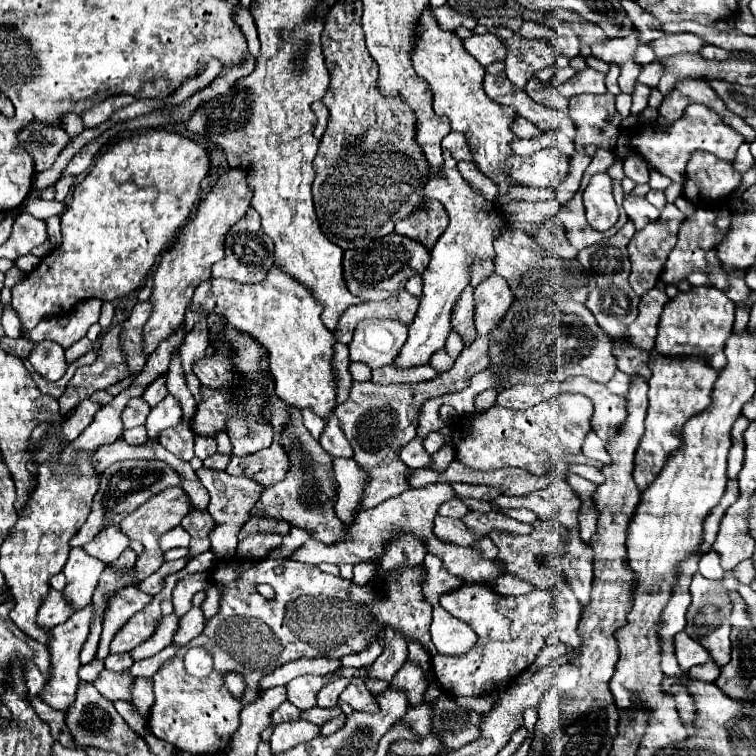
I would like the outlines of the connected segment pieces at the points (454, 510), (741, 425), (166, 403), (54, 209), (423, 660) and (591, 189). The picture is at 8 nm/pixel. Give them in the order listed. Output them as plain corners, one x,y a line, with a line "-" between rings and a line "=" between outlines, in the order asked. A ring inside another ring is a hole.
454,498
440,505
437,513
445,517
452,517
452,518
460,519
468,511
469,511
469,508
462,501
=
742,415
734,427
732,427
732,449
728,453
728,477
730,479
738,479
738,471
742,469
744,463
744,443
742,443
742,433
744,429
750,425
750,421
=
166,395
162,403
150,411
146,419
146,429
150,439
158,439
160,431
166,427
174,427
182,421
182,405
174,395
=
32,199
26,205
26,211
30,211
38,219
50,219
54,215
62,215
64,203
56,200
=
408,643
408,661
418,665
424,675
432,675
430,673
430,655
420,643
=
607,172
594,175
590,185
584,191
586,217
596,231
608,231
618,221
618,207
614,203
612,191
612,179
-
598,181
604,181
604,183
598,183
-
602,185
606,185
606,191
602,191

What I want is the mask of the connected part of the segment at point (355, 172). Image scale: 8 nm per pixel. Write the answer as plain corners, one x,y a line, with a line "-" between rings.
338,1
326,15
326,27
322,33
322,49
330,71
330,85
320,99
328,107
328,127
320,139
320,149
314,159
314,183
312,197
316,215
326,237
342,249
364,247
366,243
390,235
394,225
410,217
422,199
422,185
430,177
430,169
422,149
414,143
414,111
402,103
402,99
386,99
378,91
378,65
366,51
362,33
362,3

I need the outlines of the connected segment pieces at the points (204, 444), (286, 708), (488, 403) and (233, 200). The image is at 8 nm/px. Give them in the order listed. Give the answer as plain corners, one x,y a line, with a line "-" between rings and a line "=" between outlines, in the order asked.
194,435
194,455
200,459
206,459
216,453
216,441
212,437
=
284,701
274,713
272,713
272,723
284,723
284,721
296,721
300,719
300,709
294,707
290,701
=
488,389
478,394
475,399
475,411
482,413
490,409
495,405
497,394
495,389
=
230,169
218,179
208,197
198,205
196,217
182,227
174,247
162,255
154,273
152,293
148,297
152,311
142,329
144,355
150,355
160,345
160,341
166,339
166,335
170,335
170,331
174,331
174,327
184,321
184,311
192,301
194,289
202,281
210,279
210,267
224,257
224,235
246,213
250,199
252,193
246,185
246,173
242,169

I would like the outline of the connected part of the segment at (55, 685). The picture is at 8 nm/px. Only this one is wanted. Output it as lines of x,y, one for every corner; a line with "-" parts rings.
94,603
86,605
84,609
76,611
66,623
58,625
52,629
52,641
48,643
48,651
50,651
50,657
52,657
52,675
50,675
50,681
48,681
48,687
42,691
42,699
52,705
54,709
62,709
66,711
72,701
74,701
74,695
76,695
76,687
78,687
78,669
80,669
80,651
82,651
82,645
86,643
88,639
88,633
90,633
90,623
94,621

